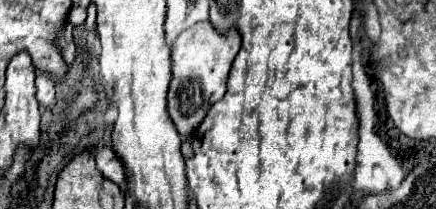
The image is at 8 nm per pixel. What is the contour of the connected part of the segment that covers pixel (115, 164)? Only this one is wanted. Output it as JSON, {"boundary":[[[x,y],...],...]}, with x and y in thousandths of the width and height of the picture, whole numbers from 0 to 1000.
{"boundary":[[[225,694],[211,713],[211,742],[220,751],[220,799],[234,828],[234,847],[280,895],[289,866],[289,837],[284,837],[284,799],[280,799],[275,761],[261,742],[257,703]]]}

